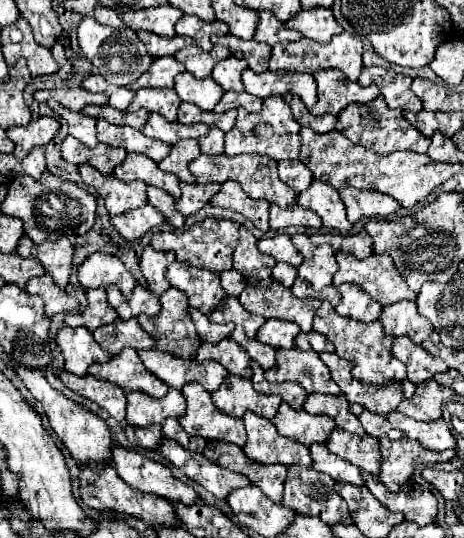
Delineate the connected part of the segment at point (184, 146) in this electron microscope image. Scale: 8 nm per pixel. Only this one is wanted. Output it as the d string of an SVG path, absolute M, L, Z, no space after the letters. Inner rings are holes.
M180 141L180 145L174 145L170 155L162 163L158 163L158 167L162 171L174 173L184 183L196 183L194 175L188 171L188 163L198 155L200 155L198 141Z

